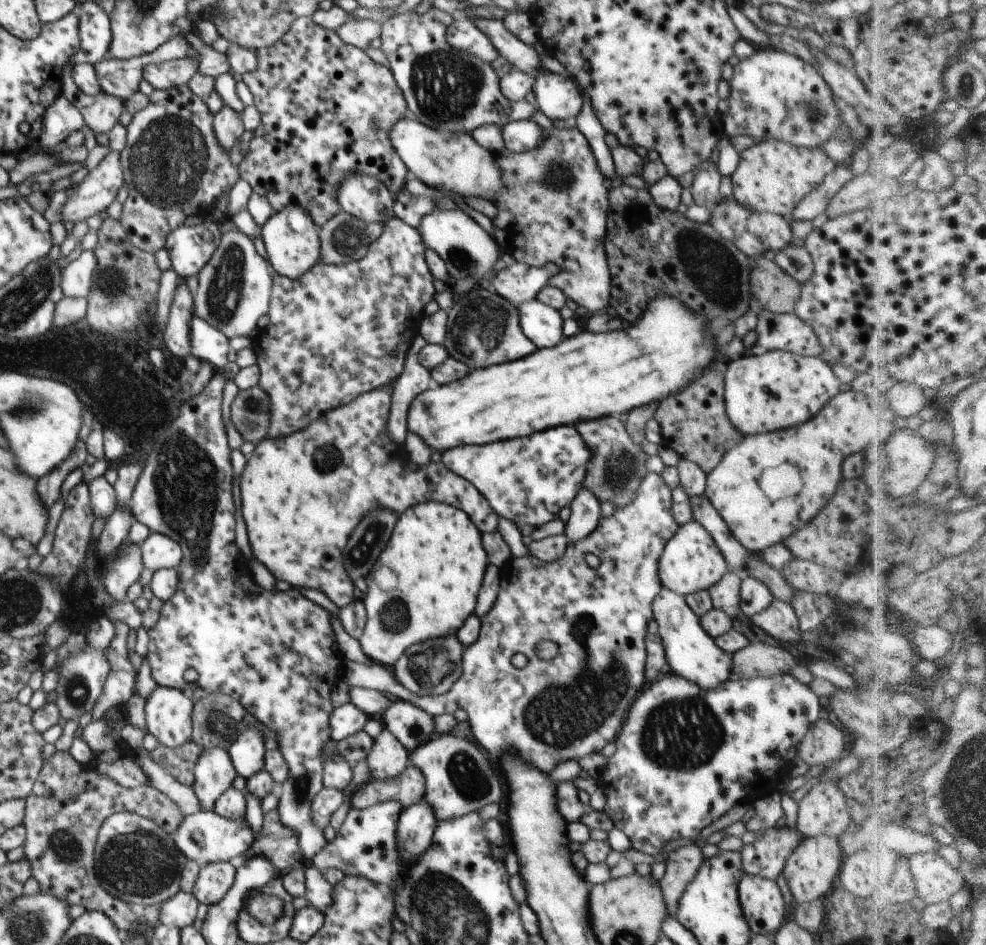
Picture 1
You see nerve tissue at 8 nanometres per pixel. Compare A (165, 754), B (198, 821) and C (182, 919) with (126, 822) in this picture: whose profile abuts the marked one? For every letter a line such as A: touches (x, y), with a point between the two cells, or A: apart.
A: apart
B: touches (177, 848)
C: touches (171, 897)

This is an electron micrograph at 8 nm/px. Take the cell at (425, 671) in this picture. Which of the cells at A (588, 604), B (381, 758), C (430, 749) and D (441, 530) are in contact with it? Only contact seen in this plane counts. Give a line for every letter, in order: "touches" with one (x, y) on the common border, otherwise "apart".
A: touches (429, 694)
B: apart
C: apart
D: touches (420, 642)

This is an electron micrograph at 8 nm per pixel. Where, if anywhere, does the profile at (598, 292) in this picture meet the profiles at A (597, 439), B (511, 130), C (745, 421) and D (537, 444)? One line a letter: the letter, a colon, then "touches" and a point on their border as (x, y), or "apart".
A: apart
B: touches (526, 150)
C: apart
D: apart

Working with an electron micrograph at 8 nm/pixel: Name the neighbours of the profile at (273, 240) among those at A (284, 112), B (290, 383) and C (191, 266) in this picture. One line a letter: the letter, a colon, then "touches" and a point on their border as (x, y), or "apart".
A: touches (303, 209)
B: touches (299, 276)
C: apart

